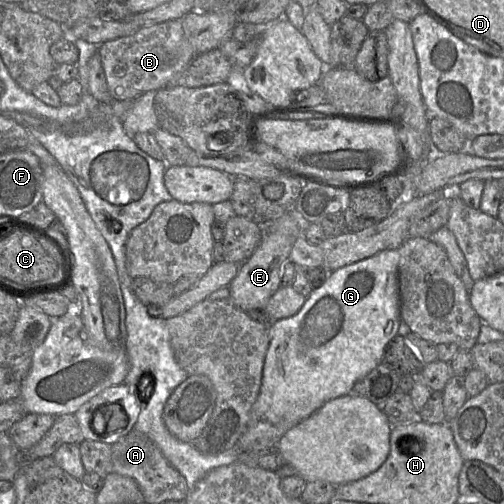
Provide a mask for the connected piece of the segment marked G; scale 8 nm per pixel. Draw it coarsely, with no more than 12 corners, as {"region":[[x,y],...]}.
{"region":[[399,248],[270,325],[239,444],[271,451],[382,363]]}

